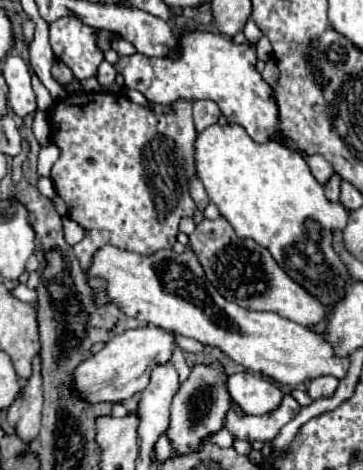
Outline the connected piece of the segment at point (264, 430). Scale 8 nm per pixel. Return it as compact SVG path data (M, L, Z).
M285 394L283 402L279 408L275 408L269 414L263 416L237 416L237 412L229 412L227 414L227 430L233 434L233 438L237 440L245 440L245 442L269 442L273 440L279 430L293 420L299 414L301 406L297 404L297 400L289 394Z

